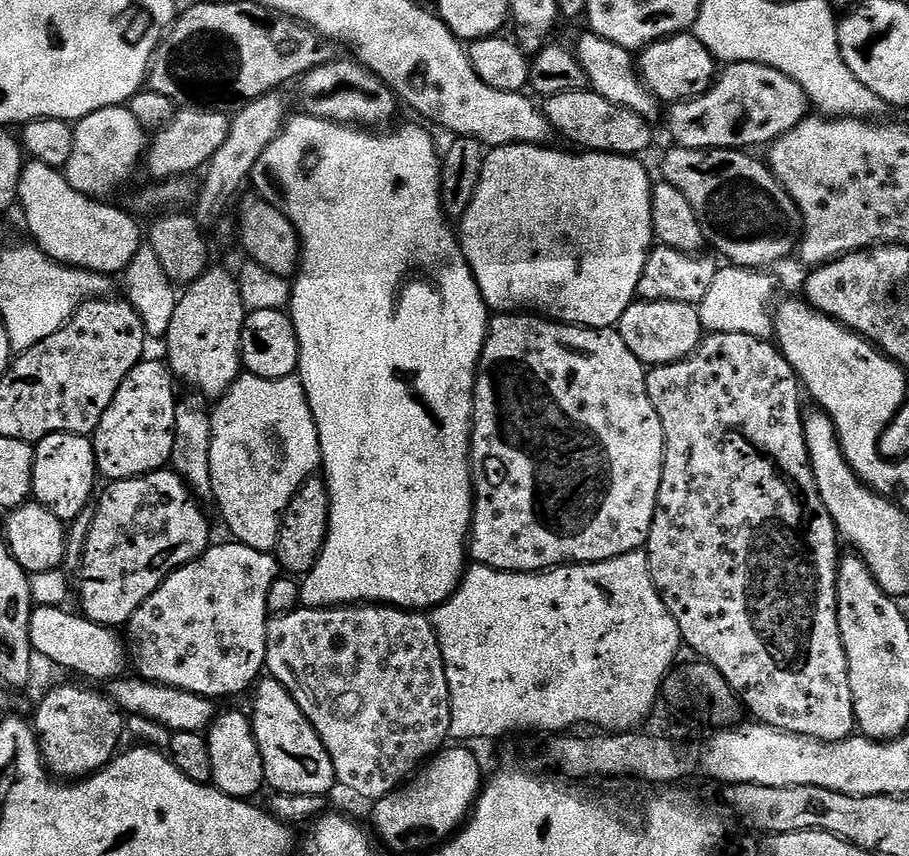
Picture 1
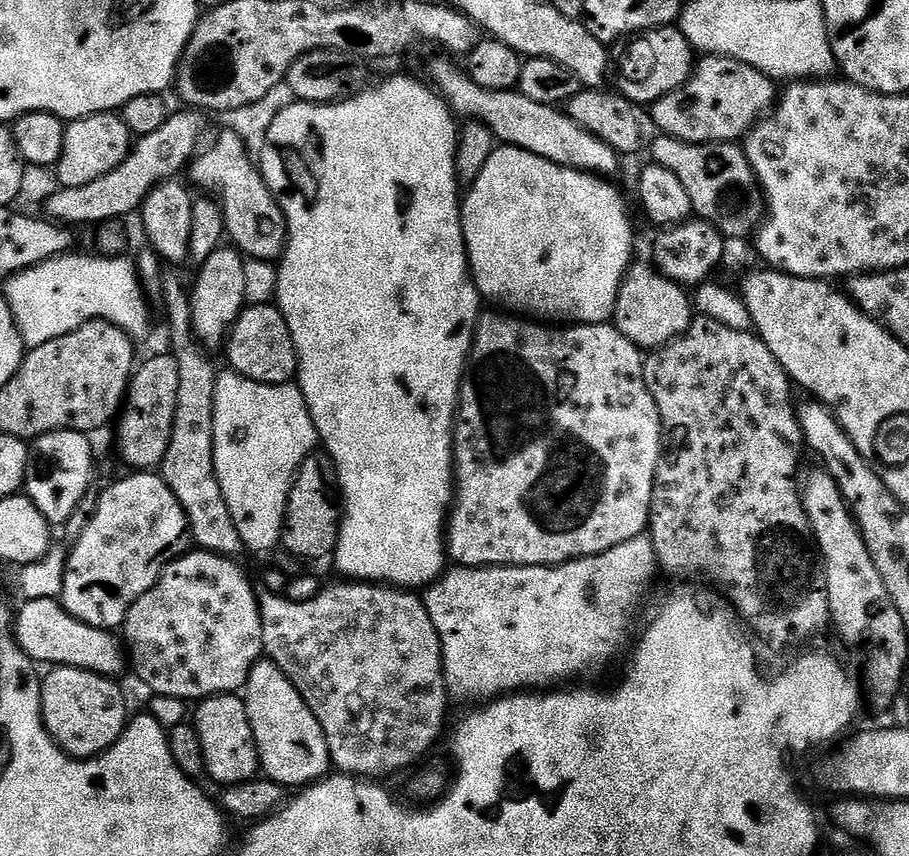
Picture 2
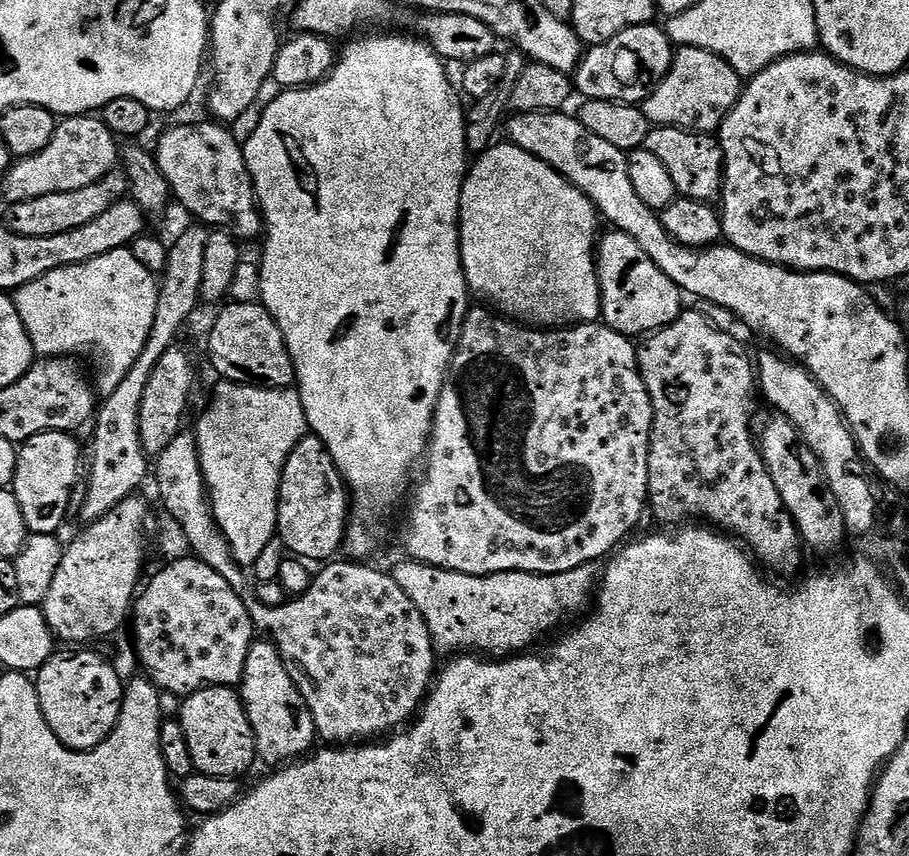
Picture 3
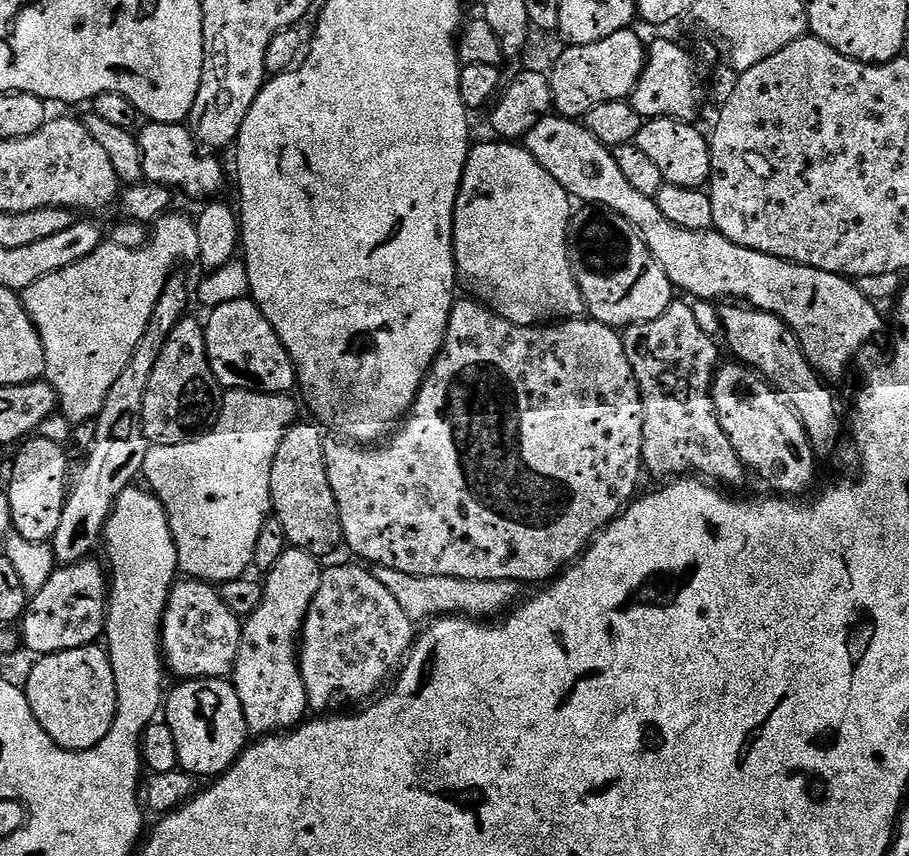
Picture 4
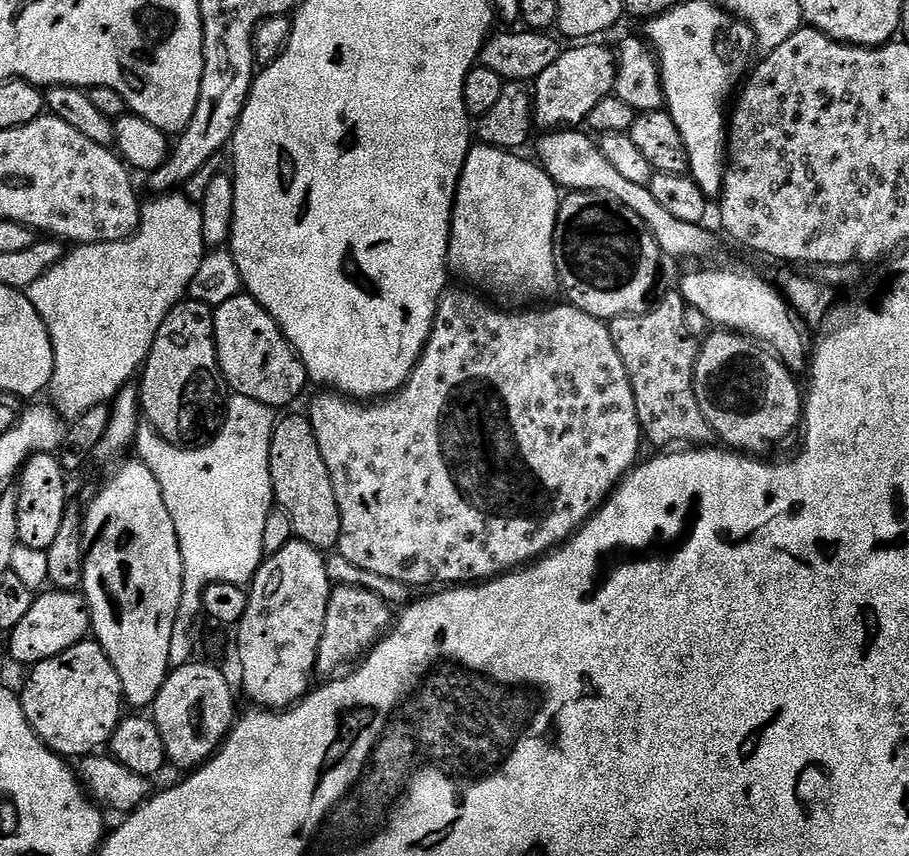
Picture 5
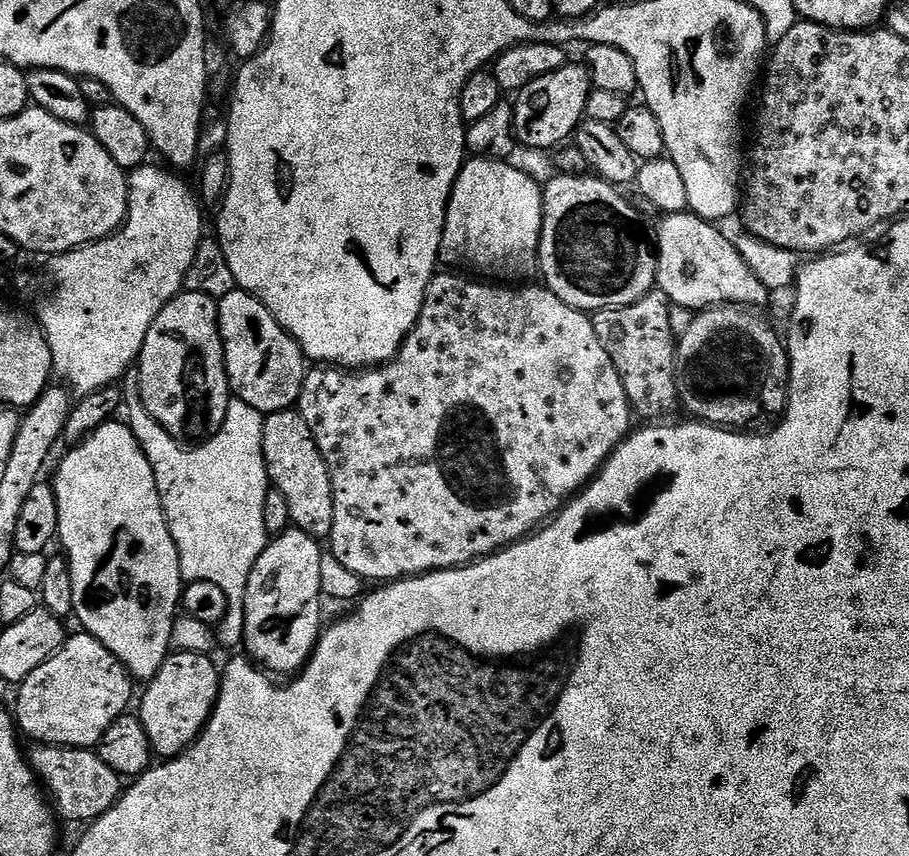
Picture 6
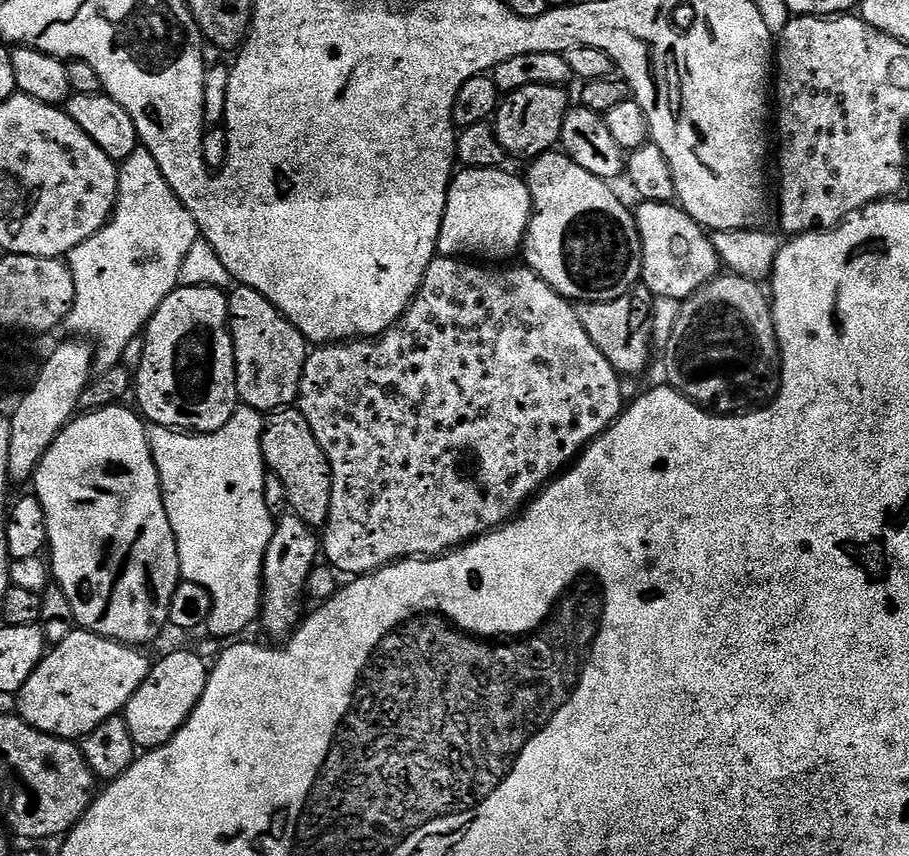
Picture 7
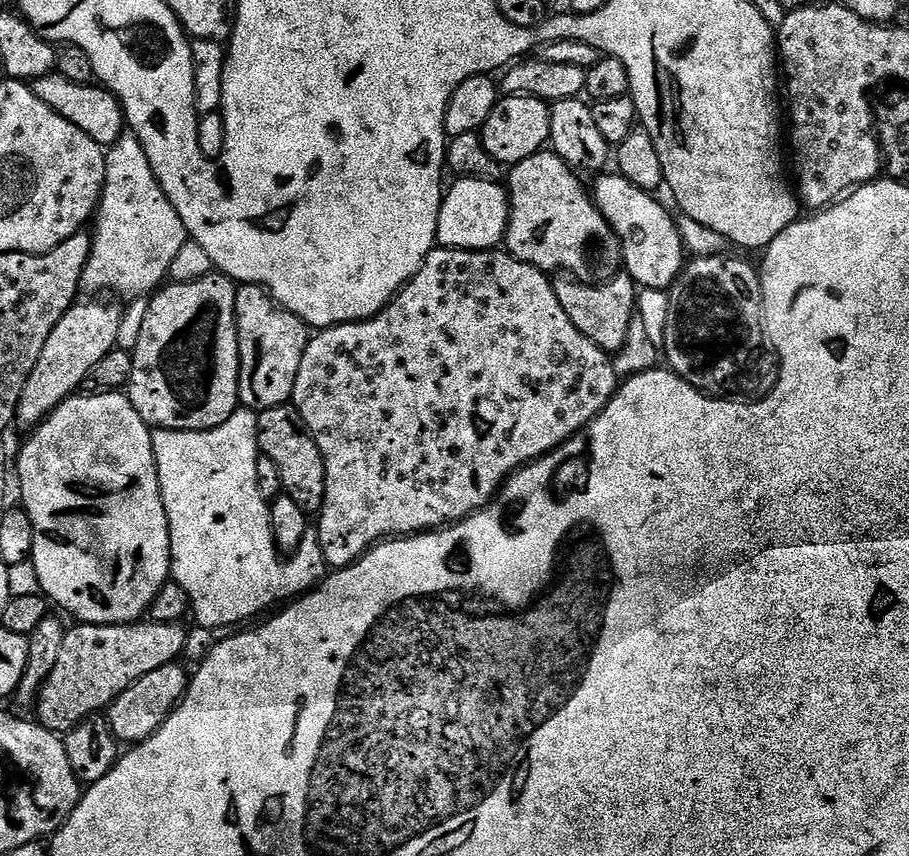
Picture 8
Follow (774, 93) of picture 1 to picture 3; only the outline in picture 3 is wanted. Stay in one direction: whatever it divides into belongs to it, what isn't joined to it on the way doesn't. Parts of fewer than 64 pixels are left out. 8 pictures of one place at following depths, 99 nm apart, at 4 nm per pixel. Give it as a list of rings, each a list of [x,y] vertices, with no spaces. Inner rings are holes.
[[[677,47],[666,78],[662,78],[642,102],[644,117],[652,126],[712,134],[730,114],[741,91],[742,78],[721,56],[701,48]]]

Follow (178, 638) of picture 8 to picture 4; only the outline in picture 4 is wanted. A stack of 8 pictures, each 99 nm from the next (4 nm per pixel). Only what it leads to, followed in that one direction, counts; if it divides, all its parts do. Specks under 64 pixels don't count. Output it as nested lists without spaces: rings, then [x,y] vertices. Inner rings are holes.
[[[96,644],[41,656],[28,672],[26,691],[34,718],[67,752],[88,752],[110,734],[118,707],[118,689],[107,651]]]

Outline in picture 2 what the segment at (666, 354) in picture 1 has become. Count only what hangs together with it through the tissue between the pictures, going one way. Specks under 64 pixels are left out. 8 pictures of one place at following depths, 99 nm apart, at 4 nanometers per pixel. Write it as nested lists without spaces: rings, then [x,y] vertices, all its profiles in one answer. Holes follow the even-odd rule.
[[[633,263],[620,283],[611,323],[641,350],[655,350],[677,340],[692,325],[694,304],[681,285],[667,280],[651,263]]]

